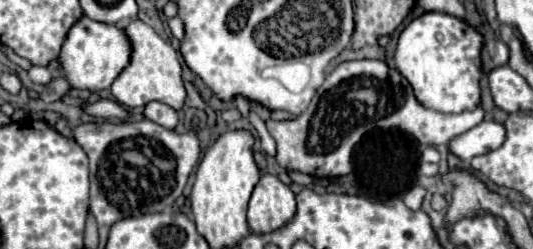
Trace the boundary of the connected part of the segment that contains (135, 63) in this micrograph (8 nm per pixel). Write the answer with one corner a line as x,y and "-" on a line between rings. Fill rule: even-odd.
133,20
131,24
127,24
125,32
131,38
133,54
131,64
119,74
119,78
111,86
115,100
129,108
143,108
145,104
157,100
169,104
175,112
181,112
187,102
187,90
183,84
183,68
179,54
169,42
165,42
151,26
143,24
141,20

